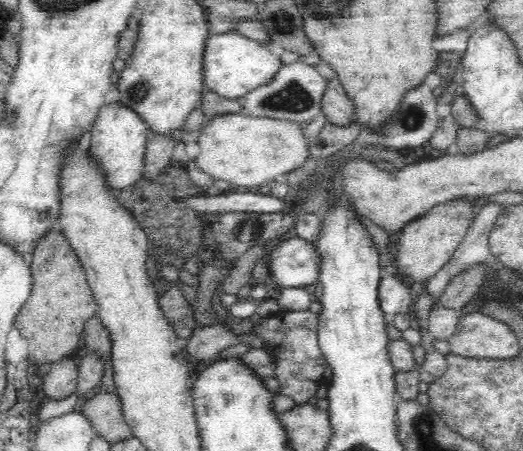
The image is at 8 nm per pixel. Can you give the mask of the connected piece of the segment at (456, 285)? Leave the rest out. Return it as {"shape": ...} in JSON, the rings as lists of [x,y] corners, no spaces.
{"shape":[[[481,263],[475,264],[473,268],[456,276],[450,282],[446,291],[441,294],[438,306],[462,312],[464,306],[472,298],[473,293],[478,290],[478,286],[480,286],[480,282],[484,280],[486,274],[487,271],[483,269]]]}

